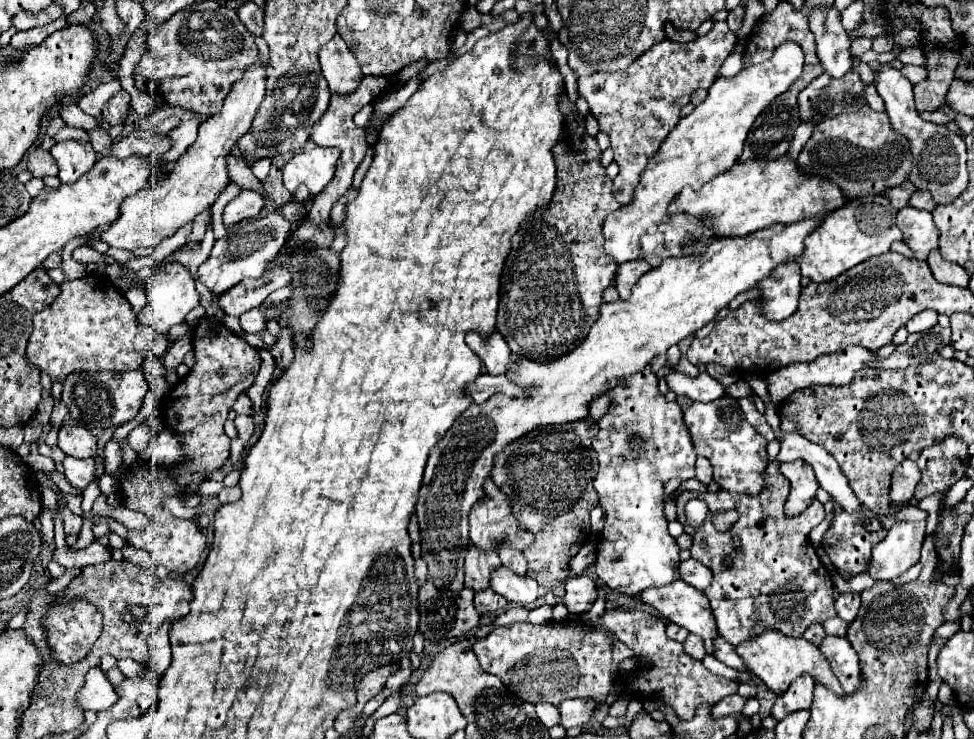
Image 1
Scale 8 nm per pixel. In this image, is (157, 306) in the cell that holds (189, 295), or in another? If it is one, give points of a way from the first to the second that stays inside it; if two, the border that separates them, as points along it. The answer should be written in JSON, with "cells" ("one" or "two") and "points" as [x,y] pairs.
{"cells":"one","points":[[174,303]]}

